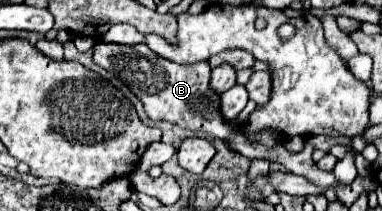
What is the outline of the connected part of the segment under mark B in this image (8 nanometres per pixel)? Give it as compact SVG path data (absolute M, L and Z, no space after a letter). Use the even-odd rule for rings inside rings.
M96 42L94 46L94 62L106 70L110 70L116 78L120 78L144 104L144 110L148 118L154 122L170 122L178 124L180 128L188 130L202 130L210 132L220 140L228 140L230 146L240 152L242 156L250 160L270 160L276 164L282 164L286 172L290 174L300 174L308 178L310 182L318 186L338 186L336 178L332 172L320 172L320 168L312 162L312 153L315 149L329 151L334 144L350 144L352 138L349 137L328 137L324 135L312 136L306 140L304 150L294 154L286 150L282 144L274 148L266 148L262 144L252 144L248 142L242 134L234 130L232 124L224 122L220 114L220 96L210 90L210 64L208 62L194 62L194 64L176 64L166 58L160 58L156 52L148 50L146 44L134 44L134 46L122 46L122 44L108 44L108 42Z

